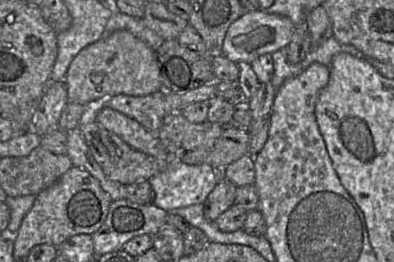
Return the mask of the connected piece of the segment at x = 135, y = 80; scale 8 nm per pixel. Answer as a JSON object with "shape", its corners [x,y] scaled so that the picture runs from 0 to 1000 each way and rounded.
{"shape":[[[302,115],[211,183],[180,233],[160,313],[175,389],[249,408],[269,374],[299,359],[371,366],[411,344],[393,191],[322,115]]]}

